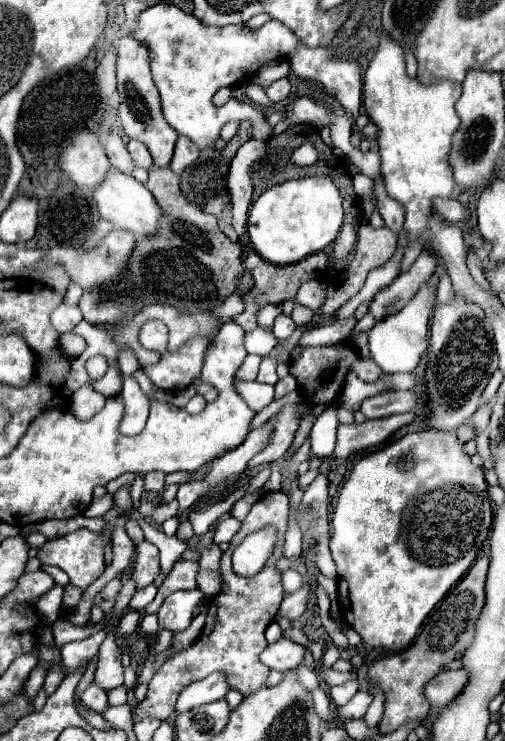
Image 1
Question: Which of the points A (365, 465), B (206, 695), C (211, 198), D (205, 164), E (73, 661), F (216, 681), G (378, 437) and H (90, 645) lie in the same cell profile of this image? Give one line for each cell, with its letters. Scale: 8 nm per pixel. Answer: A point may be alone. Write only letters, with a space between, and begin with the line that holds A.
A
B F
C D
E H
G

